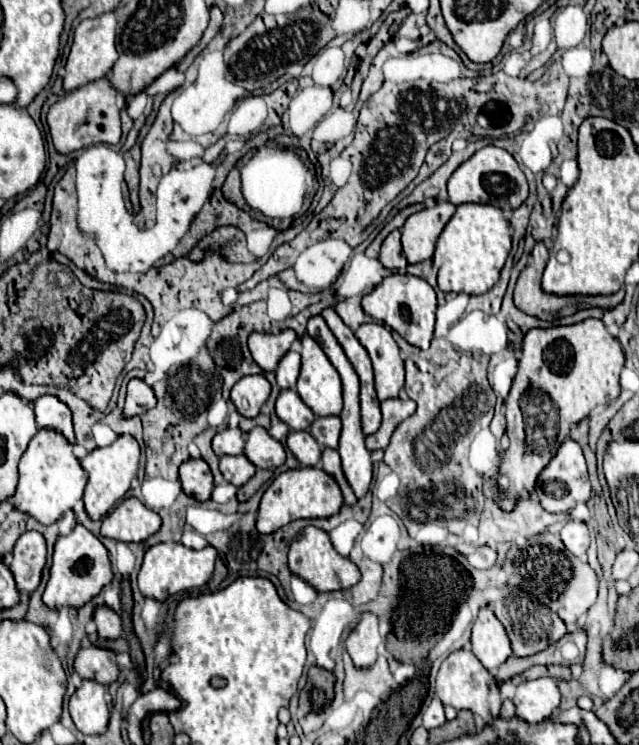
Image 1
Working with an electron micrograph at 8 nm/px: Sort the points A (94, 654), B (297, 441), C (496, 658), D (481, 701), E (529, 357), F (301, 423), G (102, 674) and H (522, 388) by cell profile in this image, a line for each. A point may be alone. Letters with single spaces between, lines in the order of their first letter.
A G
B
C
D
E H
F

